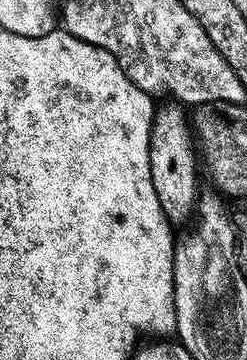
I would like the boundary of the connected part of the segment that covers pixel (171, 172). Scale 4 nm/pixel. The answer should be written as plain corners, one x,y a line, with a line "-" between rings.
164,102
155,109
150,134
150,182
154,182
154,194
158,194
158,206
168,216
169,224
187,225
193,219
198,187
198,154
194,149
194,137
190,131
190,120
185,109
176,102

